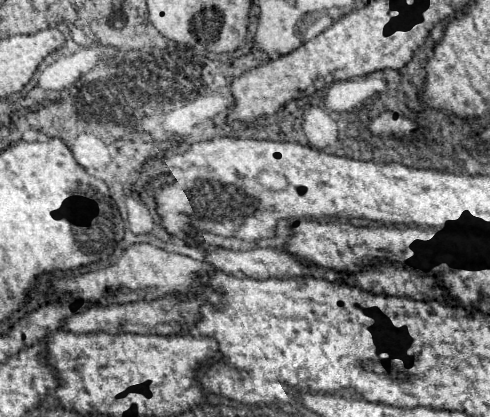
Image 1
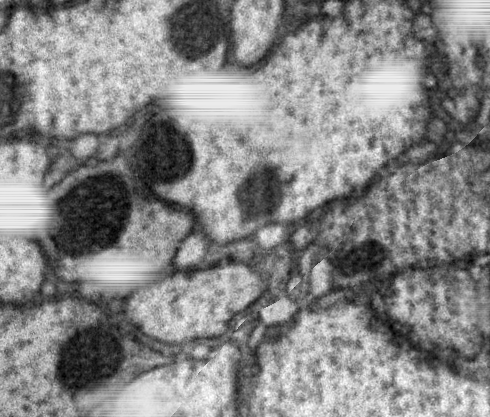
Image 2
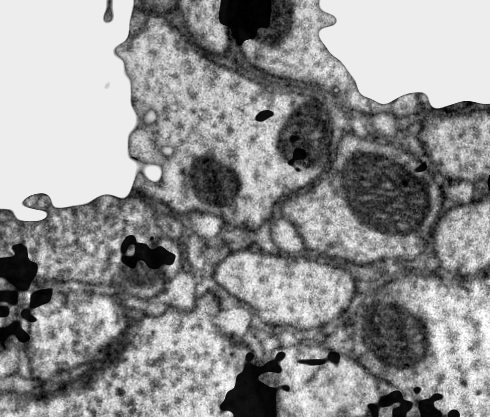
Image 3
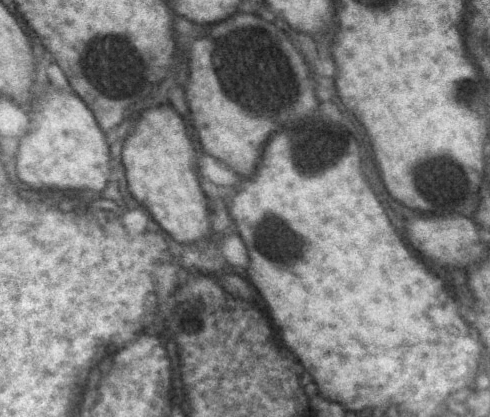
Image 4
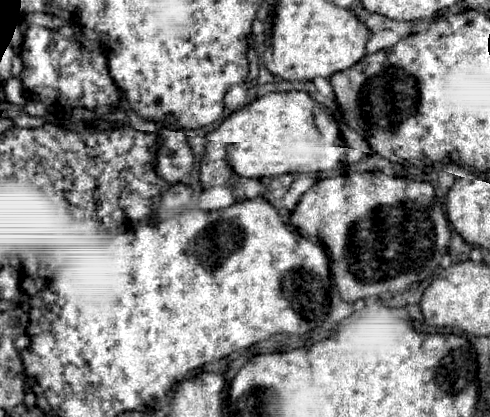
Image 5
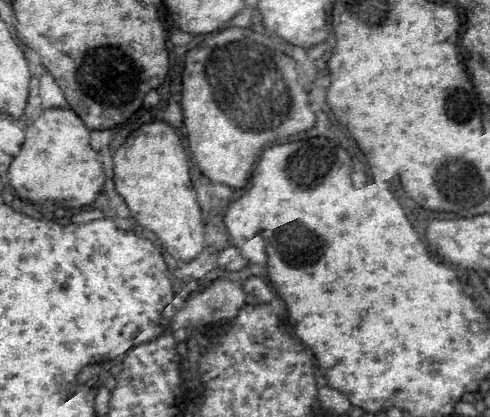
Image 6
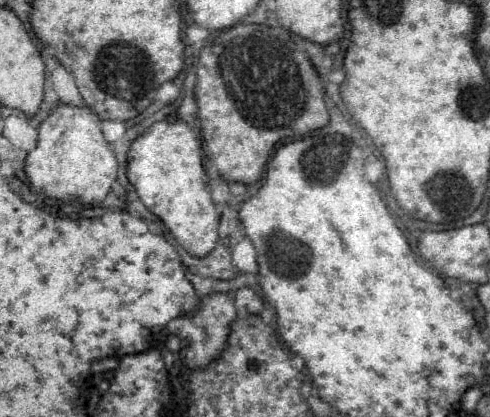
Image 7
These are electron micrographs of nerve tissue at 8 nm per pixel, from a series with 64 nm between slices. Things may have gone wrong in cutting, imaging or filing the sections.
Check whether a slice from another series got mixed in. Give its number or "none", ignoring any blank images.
1

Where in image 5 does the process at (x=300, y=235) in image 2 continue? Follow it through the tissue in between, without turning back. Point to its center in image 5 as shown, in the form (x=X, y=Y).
(x=176, y=196)

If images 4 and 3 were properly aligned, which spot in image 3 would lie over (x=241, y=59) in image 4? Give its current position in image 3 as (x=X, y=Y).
(x=394, y=204)

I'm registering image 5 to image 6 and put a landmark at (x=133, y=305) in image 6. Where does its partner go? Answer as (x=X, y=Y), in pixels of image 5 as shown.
(x=156, y=94)

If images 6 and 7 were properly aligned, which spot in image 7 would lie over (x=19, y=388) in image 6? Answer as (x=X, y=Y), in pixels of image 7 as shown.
(x=31, y=381)

